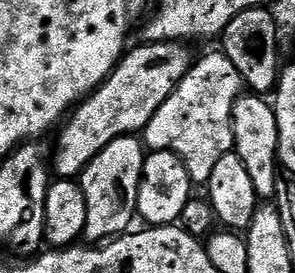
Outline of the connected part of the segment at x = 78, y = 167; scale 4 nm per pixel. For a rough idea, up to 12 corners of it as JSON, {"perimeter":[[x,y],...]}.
{"perimeter":[[185,43],[133,45],[75,107],[50,162],[79,179],[139,135],[194,65]]}

